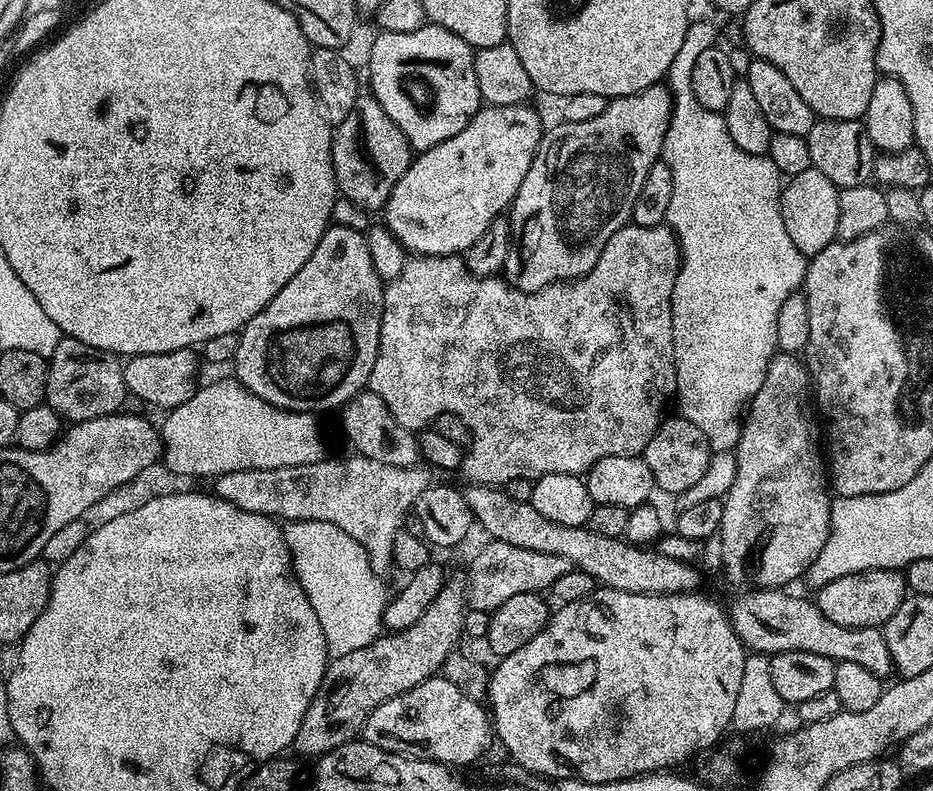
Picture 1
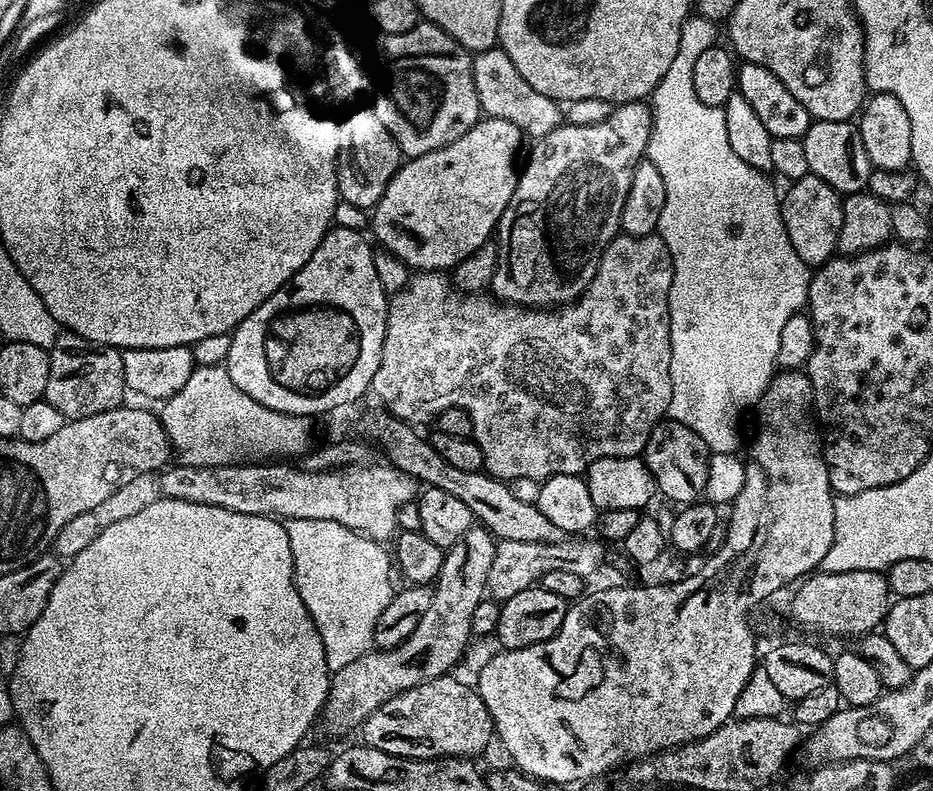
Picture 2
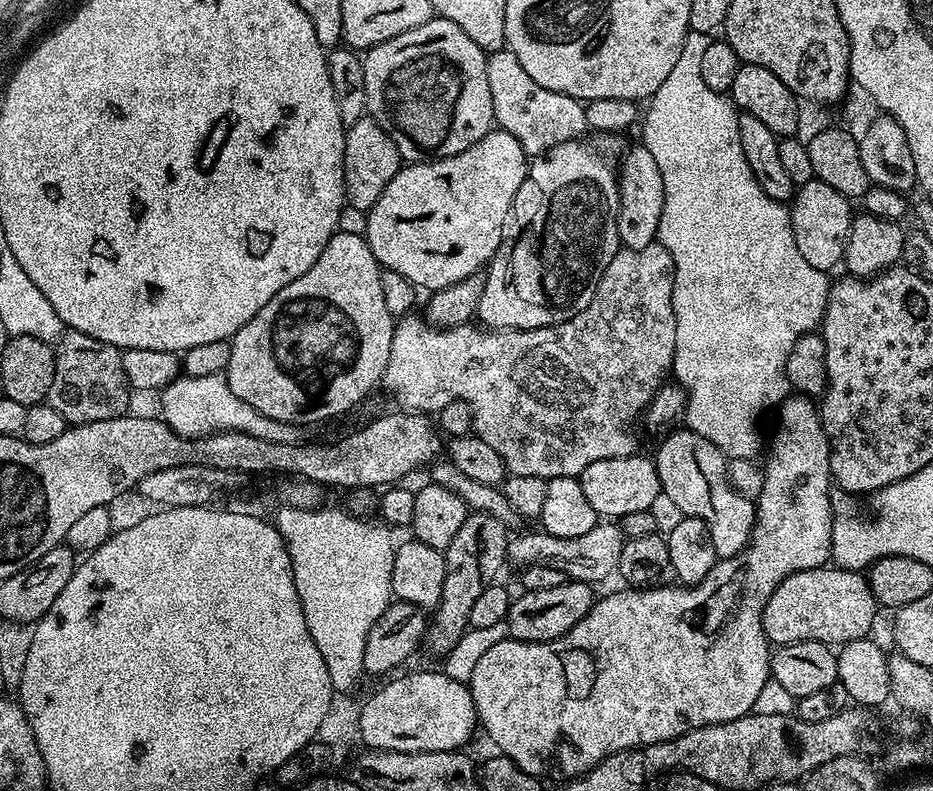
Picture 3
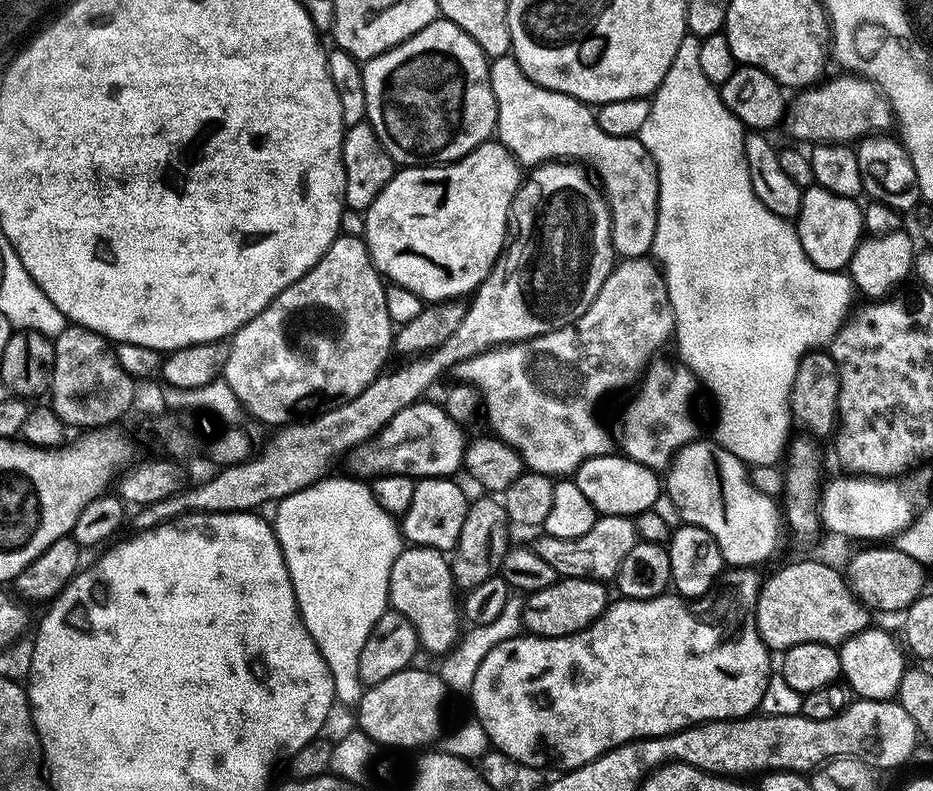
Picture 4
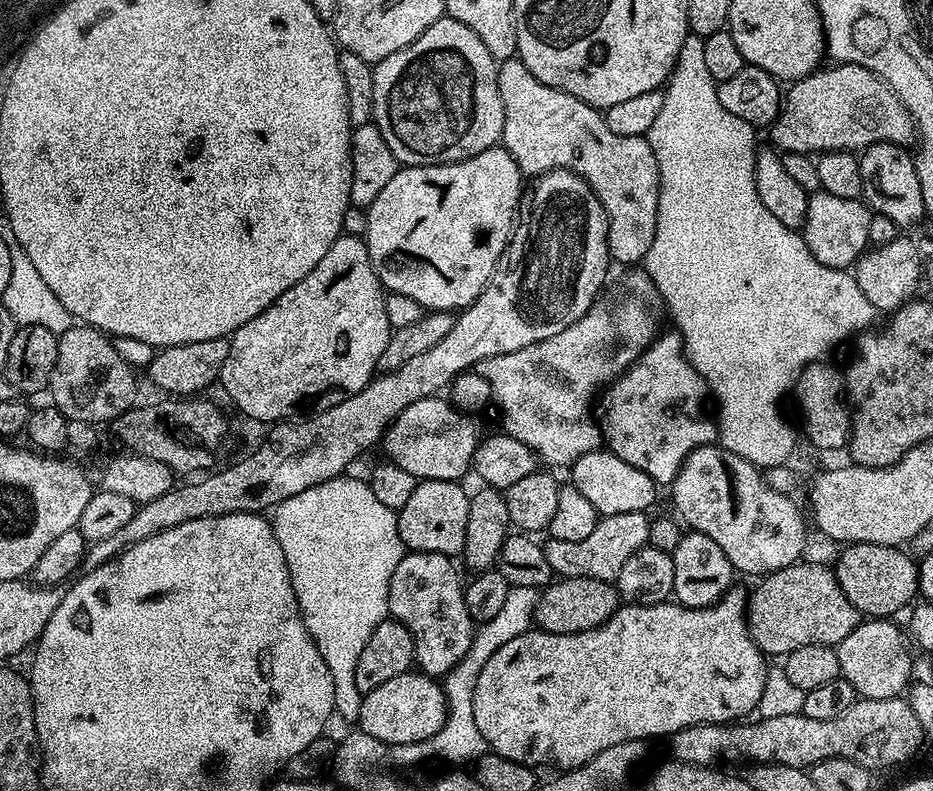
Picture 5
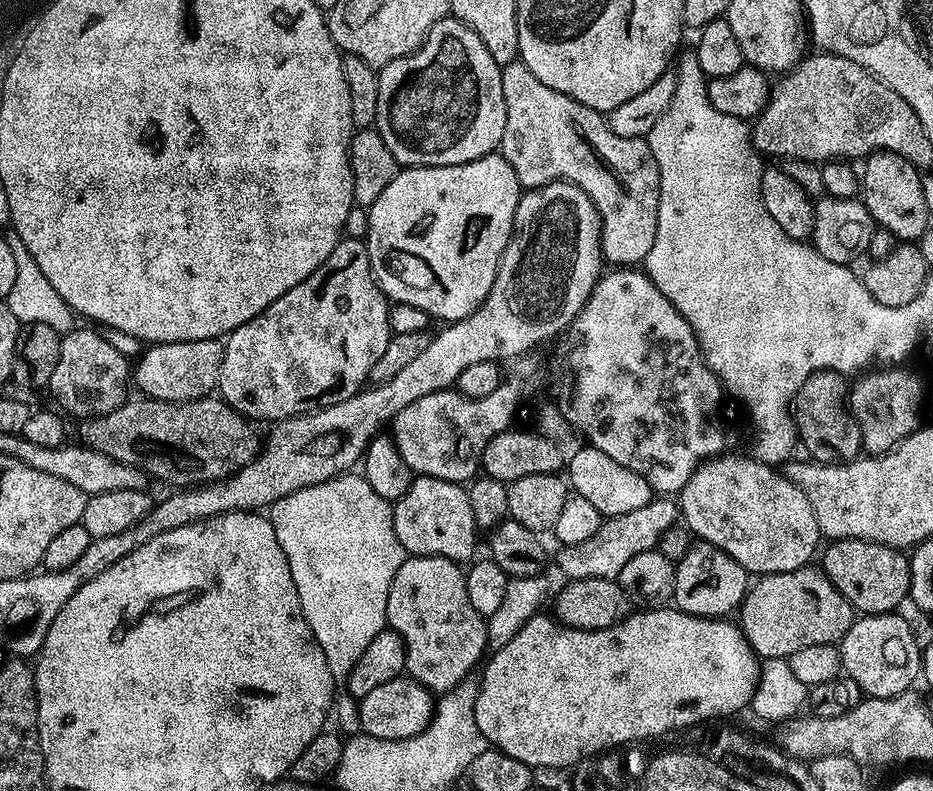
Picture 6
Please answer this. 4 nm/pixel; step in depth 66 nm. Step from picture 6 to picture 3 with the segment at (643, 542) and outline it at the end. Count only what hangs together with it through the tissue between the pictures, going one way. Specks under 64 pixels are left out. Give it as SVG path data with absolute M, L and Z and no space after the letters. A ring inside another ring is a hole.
M597 522L590 534L582 534L582 538L554 538L554 534L543 530L528 532L525 536L514 535L507 541L507 559L516 566L530 564L552 564L564 572L568 580L597 582L617 571L622 554L625 535L612 522Z

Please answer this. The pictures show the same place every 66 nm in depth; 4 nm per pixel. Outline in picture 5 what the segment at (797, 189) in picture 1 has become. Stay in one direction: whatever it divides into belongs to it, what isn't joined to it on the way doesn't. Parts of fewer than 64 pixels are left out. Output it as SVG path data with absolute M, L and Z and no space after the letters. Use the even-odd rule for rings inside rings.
M817 190L808 198L802 235L810 254L822 266L851 269L869 247L870 212L860 200L837 198L835 194Z

